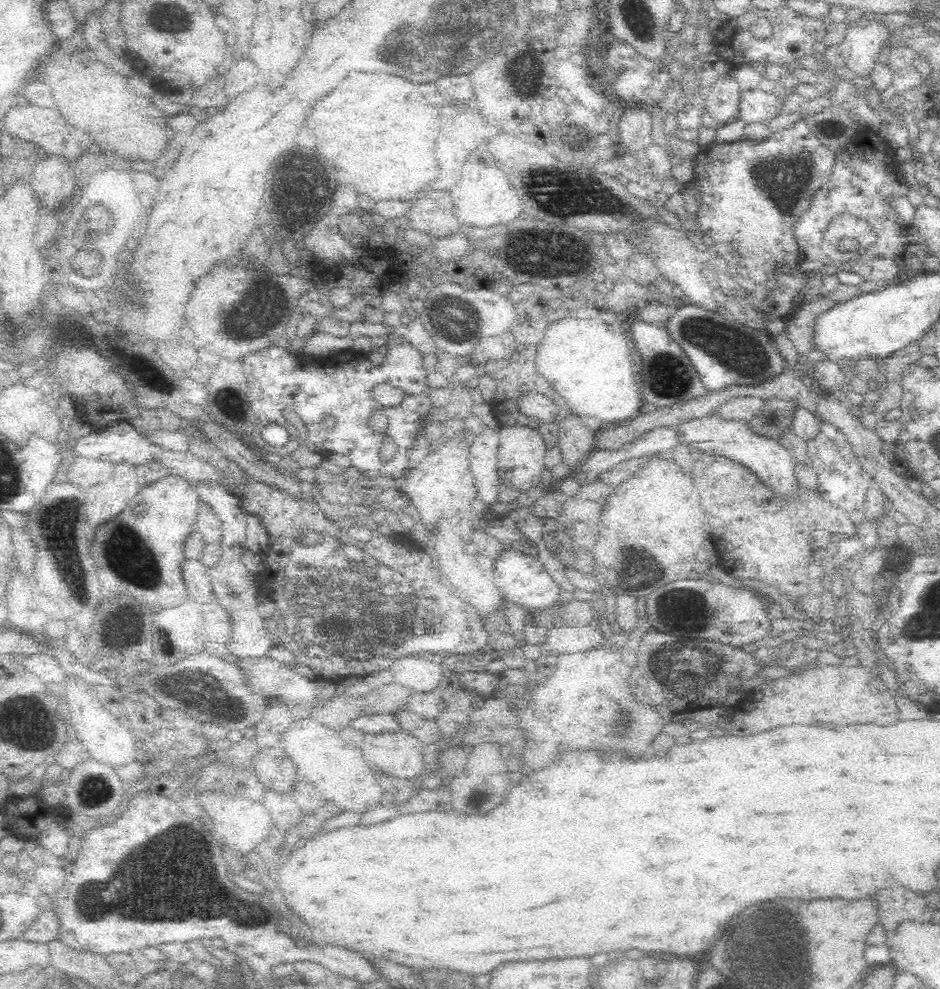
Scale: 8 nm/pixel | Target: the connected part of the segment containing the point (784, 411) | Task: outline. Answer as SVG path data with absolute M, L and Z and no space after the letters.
M764 398L756 416L746 424L756 436L779 443L786 433L793 432L794 419L800 409L814 413L813 408L803 406L799 400L793 398Z

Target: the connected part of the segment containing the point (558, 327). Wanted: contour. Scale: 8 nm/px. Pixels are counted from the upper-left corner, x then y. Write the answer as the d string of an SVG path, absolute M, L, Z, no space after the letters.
M610 305L581 316L560 318L545 329L544 340L537 345L536 368L552 388L566 401L571 419L584 416L600 418L602 422L622 422L638 416L641 378L634 348L626 328L627 315L616 313Z

